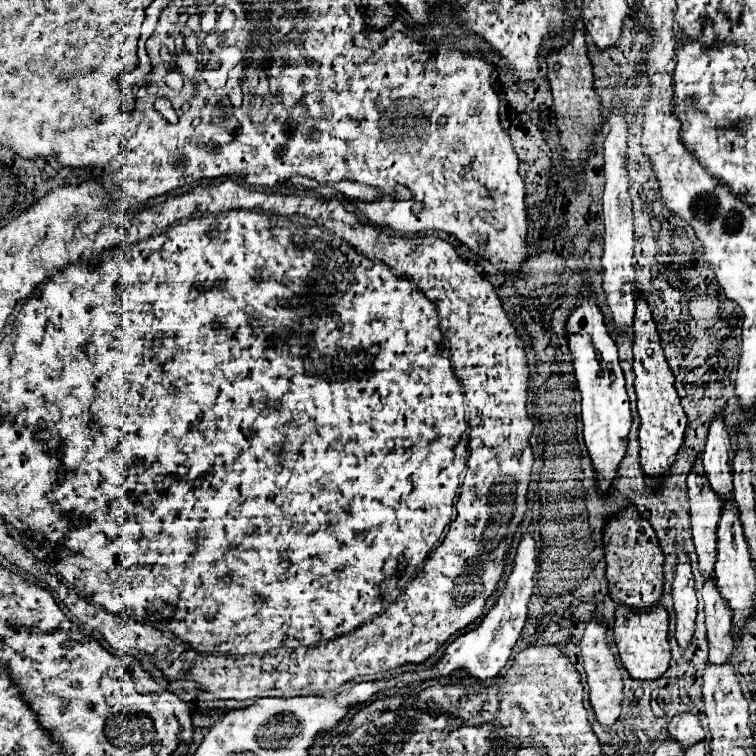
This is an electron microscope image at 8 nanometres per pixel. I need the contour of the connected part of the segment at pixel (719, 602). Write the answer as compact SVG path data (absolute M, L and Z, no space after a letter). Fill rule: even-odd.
M715 578L705 580L701 588L701 596L705 600L705 626L709 638L709 660L713 664L727 662L729 654L733 652L733 638L731 638L731 608L727 600L721 596Z

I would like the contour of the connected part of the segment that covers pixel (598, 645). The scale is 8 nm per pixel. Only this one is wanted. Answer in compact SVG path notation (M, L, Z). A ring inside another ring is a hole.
M589 620L585 628L585 636L581 640L581 656L583 656L583 668L587 672L587 682L591 688L591 706L595 710L595 718L603 726L613 726L615 720L621 714L621 700L623 700L623 682L619 668L615 664L615 656L611 654L607 642L605 642L605 628L597 620Z

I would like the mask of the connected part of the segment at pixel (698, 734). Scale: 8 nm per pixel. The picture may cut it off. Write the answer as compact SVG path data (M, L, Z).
M681 712L673 716L669 724L669 736L679 740L683 748L689 748L691 744L695 744L695 740L703 740L705 732L701 728L701 720L693 712Z

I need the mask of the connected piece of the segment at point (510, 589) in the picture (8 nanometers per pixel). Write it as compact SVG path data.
M525 532L519 540L519 546L517 546L517 554L515 554L515 560L513 560L513 570L505 582L505 590L499 594L495 606L487 612L487 616L481 620L479 626L475 626L473 630L469 632L463 632L461 636L457 636L449 646L447 646L447 652L445 656L435 664L431 666L429 670L421 670L421 672L407 672L407 674L401 674L397 678L391 678L391 680L383 680L387 682L387 688L391 686L405 686L409 684L411 680L425 680L425 678L437 678L437 676L449 676L453 670L467 670L471 676L475 678L493 678L501 672L501 668L507 664L509 656L511 656L511 650L523 630L523 624L527 620L527 602L533 594L533 576L535 576L535 570L537 570L537 542L533 538L531 532Z

